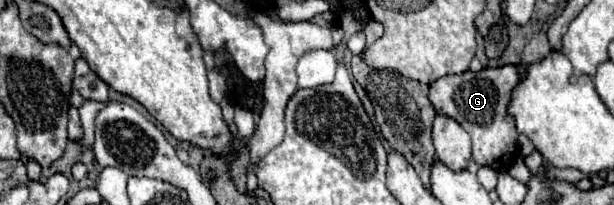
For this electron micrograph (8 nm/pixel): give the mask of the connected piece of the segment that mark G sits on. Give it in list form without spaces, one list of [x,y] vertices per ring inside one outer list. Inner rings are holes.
[[[516,65],[500,69],[482,69],[478,73],[466,71],[462,75],[448,75],[430,85],[428,99],[438,115],[456,119],[472,137],[472,159],[478,165],[488,165],[496,171],[506,171],[516,157],[516,125],[508,111],[512,91],[518,85]]]

